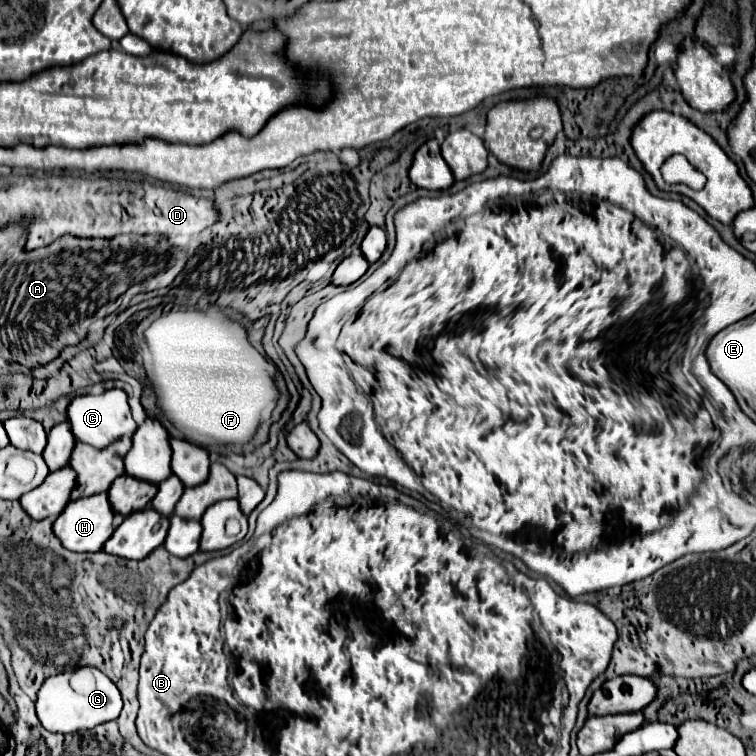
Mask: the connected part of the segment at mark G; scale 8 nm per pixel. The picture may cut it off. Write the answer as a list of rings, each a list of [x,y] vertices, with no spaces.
[[[80,667],[74,671],[48,677],[36,699],[38,719],[44,729],[52,733],[72,733],[78,729],[92,729],[100,723],[118,719],[122,709],[122,697],[118,687],[96,667]]]

